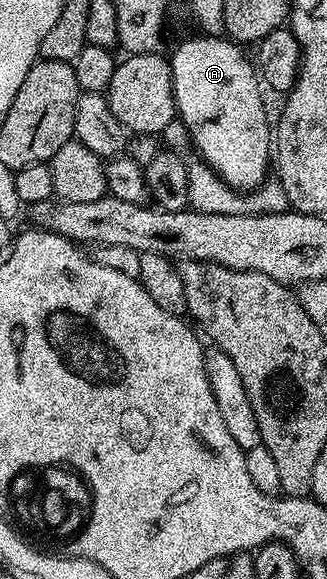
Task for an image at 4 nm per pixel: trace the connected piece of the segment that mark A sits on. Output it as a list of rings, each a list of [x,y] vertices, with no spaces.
[[[197,35],[198,37],[186,37],[174,49],[174,54],[169,54],[170,70],[172,71],[172,83],[174,84],[174,108],[177,116],[180,118],[186,130],[190,132],[190,139],[193,148],[198,148],[197,156],[209,165],[210,169],[232,189],[239,191],[250,191],[246,189],[257,190],[259,186],[267,180],[266,168],[272,165],[272,121],[266,118],[266,109],[262,106],[263,86],[260,84],[259,74],[256,72],[255,66],[248,58],[242,54],[243,46],[235,43],[222,35]]]

